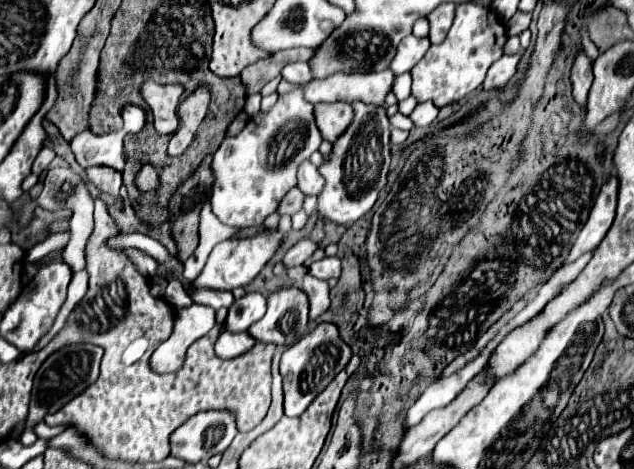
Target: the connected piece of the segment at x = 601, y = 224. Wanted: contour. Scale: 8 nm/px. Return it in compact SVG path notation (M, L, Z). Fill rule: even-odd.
M612 173L612 177L602 185L602 191L598 193L598 197L594 201L590 217L584 223L568 259L564 261L566 265L574 263L580 255L594 251L598 247L598 243L606 237L606 233L614 221L614 215L616 215L616 197L618 197L618 179Z

